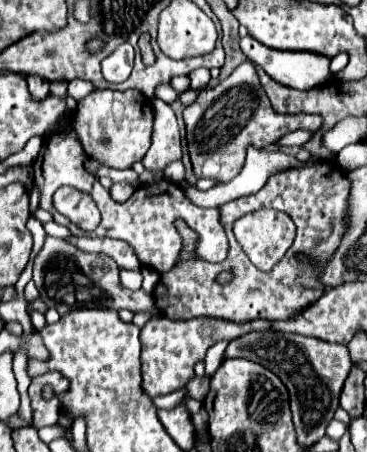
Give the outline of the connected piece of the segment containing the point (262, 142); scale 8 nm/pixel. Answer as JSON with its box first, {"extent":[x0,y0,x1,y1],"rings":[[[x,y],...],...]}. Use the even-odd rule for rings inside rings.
{"extent":[184,60,322,182],"rings":[[[250,60],[242,62],[226,80],[222,80],[212,90],[202,90],[196,102],[184,108],[184,122],[186,122],[190,160],[196,176],[214,178],[216,182],[230,182],[236,174],[240,174],[248,146],[266,148],[292,130],[298,128],[318,130],[322,126],[322,118],[318,116],[276,114],[258,82],[256,70]],[[210,138],[222,138],[222,140],[212,142]]]}

